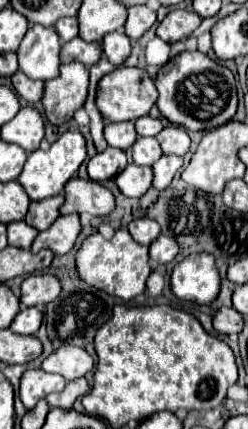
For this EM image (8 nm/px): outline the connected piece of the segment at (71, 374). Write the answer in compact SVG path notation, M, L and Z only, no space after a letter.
M65 343L65 347L59 347L43 361L41 369L47 373L57 373L67 381L73 381L91 371L93 365L93 357L85 349Z

